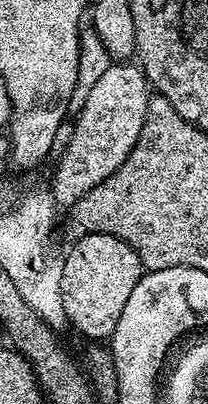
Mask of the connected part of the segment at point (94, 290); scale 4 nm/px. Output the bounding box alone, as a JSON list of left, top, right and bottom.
[62,233,143,339]

